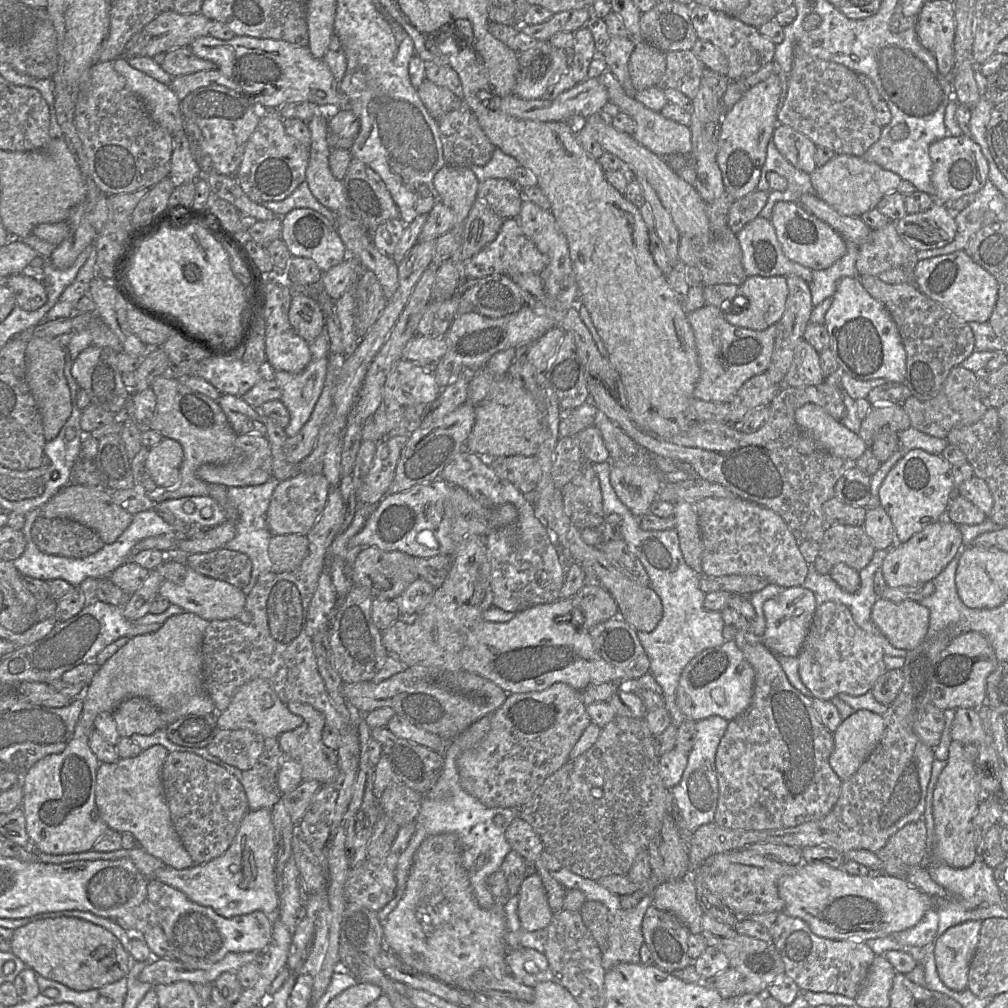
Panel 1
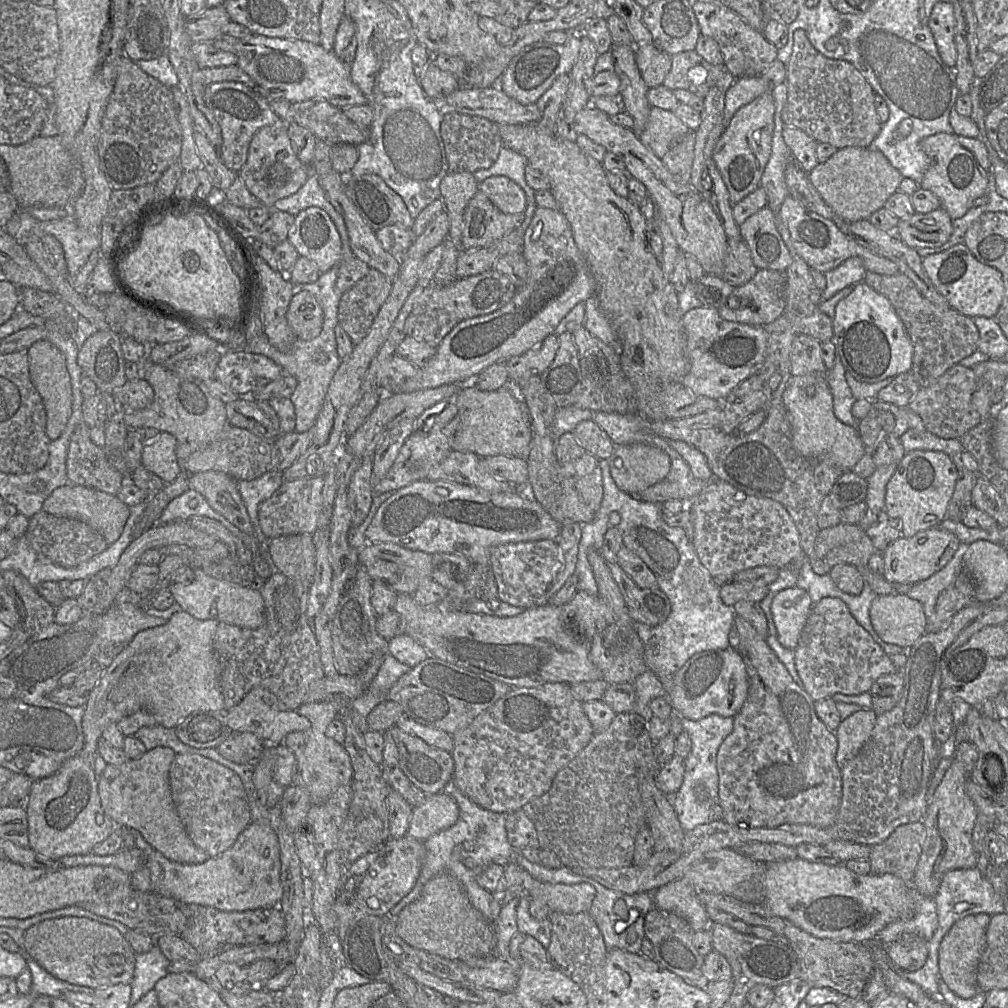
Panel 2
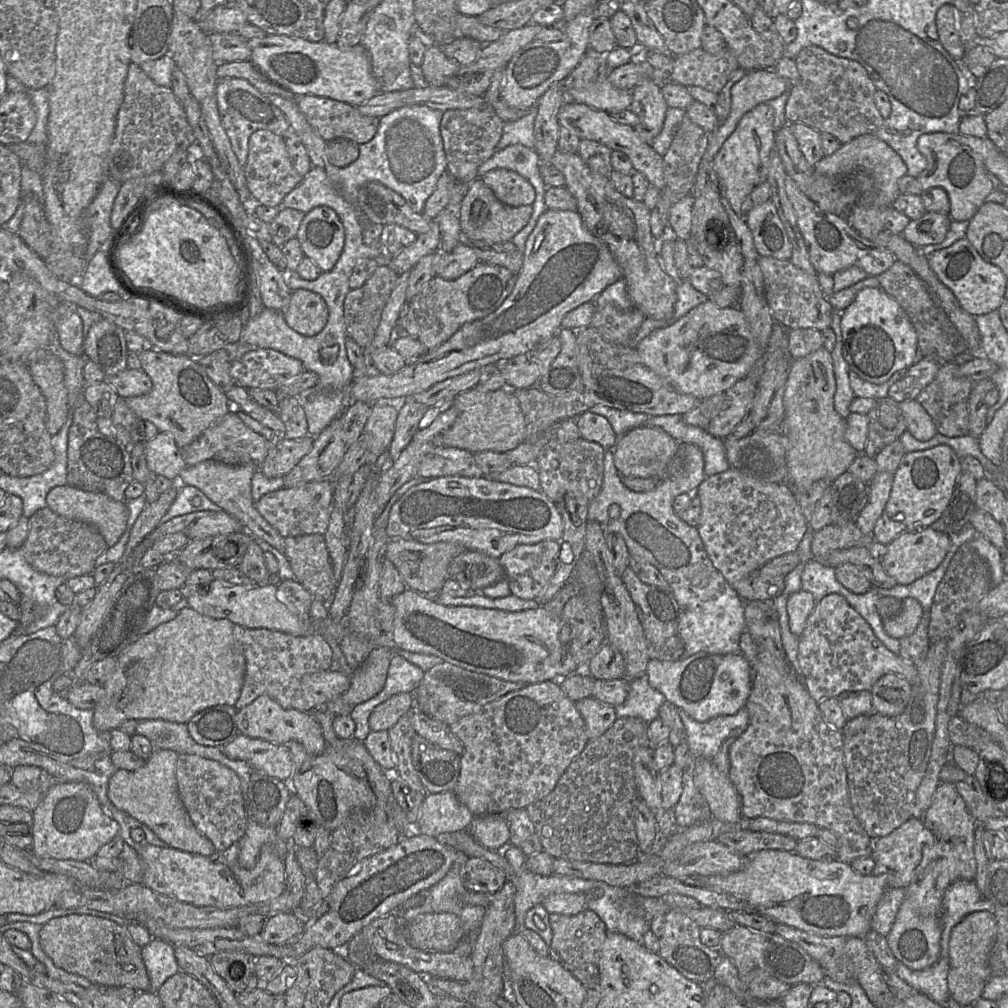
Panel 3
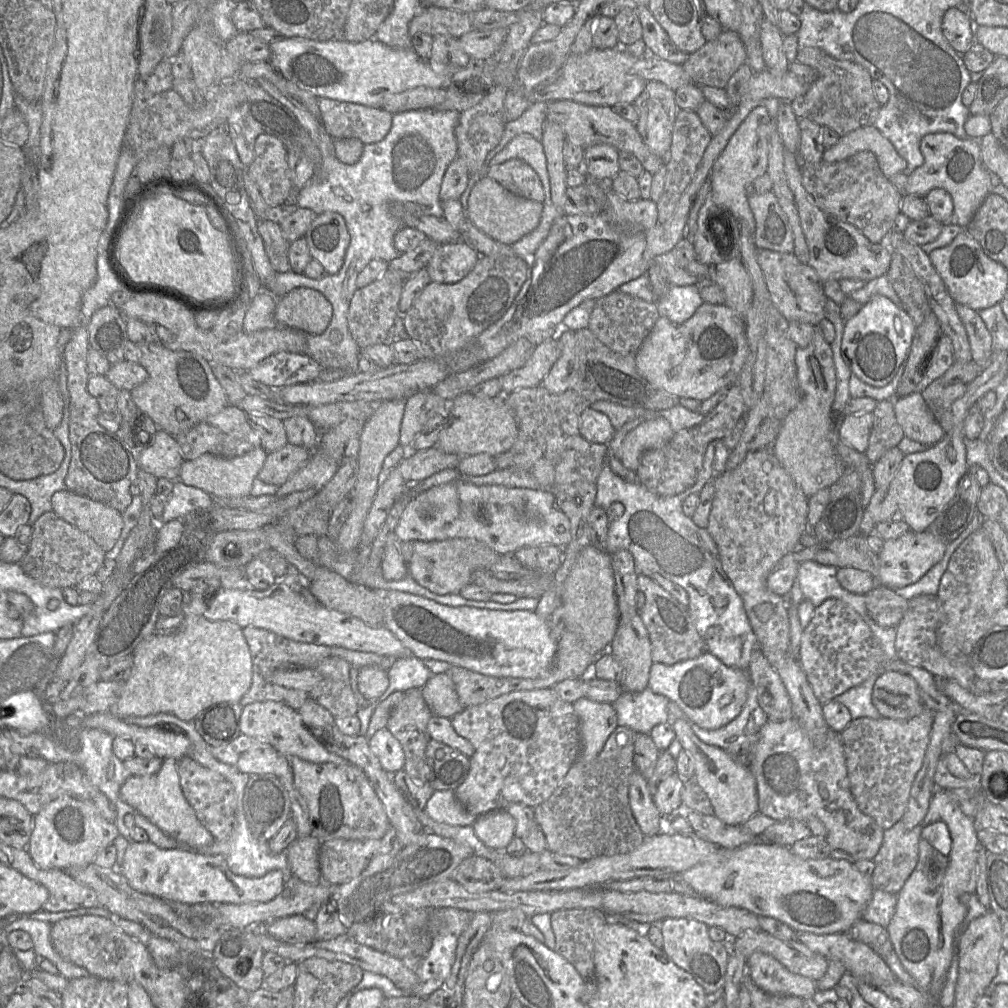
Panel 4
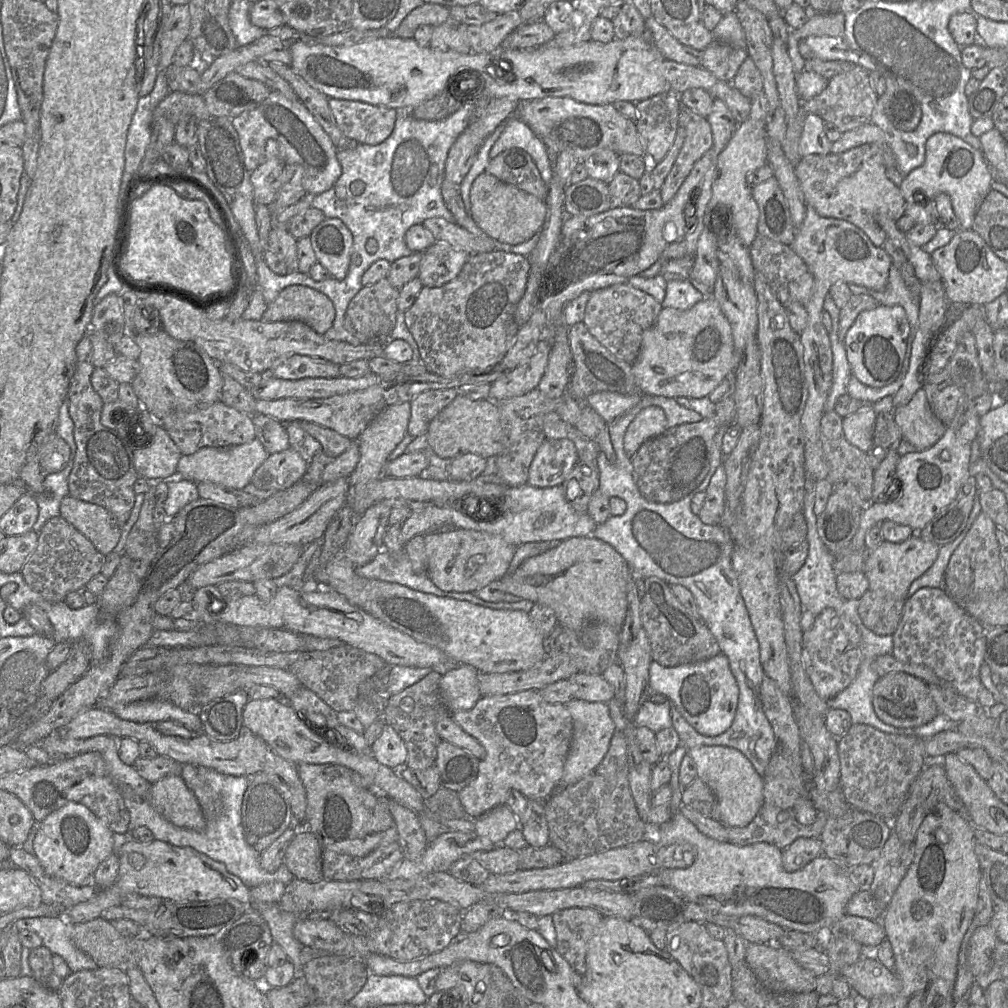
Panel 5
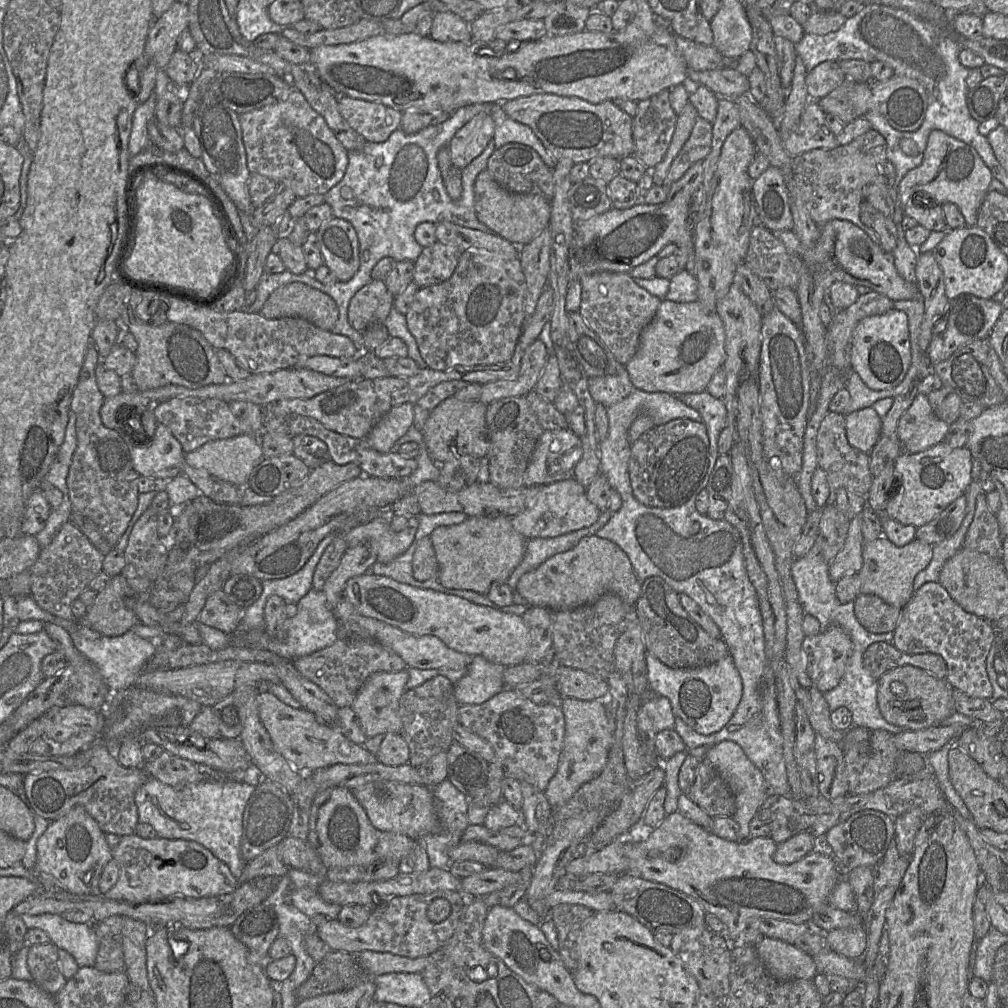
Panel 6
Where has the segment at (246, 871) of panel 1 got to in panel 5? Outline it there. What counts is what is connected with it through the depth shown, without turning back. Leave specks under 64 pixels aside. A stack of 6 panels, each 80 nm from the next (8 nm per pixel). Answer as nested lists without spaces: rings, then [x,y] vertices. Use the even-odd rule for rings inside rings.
[[[128,837],[128,840],[117,851],[119,870],[116,881],[106,889],[98,890],[96,895],[86,902],[79,903],[64,911],[64,919],[70,923],[85,923],[100,917],[102,911],[112,906],[120,906],[121,900],[130,894],[148,897],[159,897],[172,901],[206,901],[216,898],[234,898],[245,904],[277,903],[283,895],[285,884],[274,880],[263,880],[262,885],[249,888],[237,876],[231,874],[226,866],[209,856],[190,847],[178,847],[153,839],[150,842],[139,842]]]

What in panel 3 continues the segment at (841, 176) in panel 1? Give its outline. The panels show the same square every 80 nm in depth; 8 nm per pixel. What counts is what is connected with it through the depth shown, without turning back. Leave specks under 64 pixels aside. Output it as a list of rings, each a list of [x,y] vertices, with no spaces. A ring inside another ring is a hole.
[[[874,133],[861,135],[848,143],[842,144],[832,155],[823,156],[815,165],[814,173],[836,176],[856,172],[865,172],[872,177],[878,191],[875,205],[891,206],[900,195],[898,181],[907,174],[907,166],[903,159],[884,141]]]

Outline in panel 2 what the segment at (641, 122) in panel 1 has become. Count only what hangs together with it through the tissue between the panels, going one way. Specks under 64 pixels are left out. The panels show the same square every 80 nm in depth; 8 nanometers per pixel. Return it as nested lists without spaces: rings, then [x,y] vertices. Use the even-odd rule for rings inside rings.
[[[652,107],[640,141],[662,159],[670,147],[690,131],[671,110]]]

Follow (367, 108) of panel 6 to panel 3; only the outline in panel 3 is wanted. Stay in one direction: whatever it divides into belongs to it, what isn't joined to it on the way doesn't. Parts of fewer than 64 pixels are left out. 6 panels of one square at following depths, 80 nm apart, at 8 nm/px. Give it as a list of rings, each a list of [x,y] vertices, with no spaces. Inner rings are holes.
[[[313,95],[298,96],[293,101],[326,142],[345,139],[362,145],[377,133],[380,118],[365,116],[350,104]]]

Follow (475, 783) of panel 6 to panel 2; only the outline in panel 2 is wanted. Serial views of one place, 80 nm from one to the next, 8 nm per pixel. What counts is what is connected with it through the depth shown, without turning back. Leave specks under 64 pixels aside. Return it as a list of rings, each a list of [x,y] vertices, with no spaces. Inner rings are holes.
[[[397,726],[384,734],[395,742],[399,766],[417,788],[427,795],[444,791],[454,774],[454,760],[450,752],[430,746]]]

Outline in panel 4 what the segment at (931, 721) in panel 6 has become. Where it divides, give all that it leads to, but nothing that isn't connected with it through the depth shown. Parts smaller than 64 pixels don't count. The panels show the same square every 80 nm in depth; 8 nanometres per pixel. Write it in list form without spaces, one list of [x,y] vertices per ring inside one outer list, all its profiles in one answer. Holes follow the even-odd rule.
[[[888,671],[873,685],[872,704],[883,718],[907,720],[922,712],[917,682],[909,675]]]

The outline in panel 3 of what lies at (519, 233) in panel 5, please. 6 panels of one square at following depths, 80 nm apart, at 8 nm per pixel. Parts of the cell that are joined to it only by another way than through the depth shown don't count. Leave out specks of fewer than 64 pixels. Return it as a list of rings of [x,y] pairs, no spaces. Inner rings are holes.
[[[477,178],[469,185],[459,209],[462,240],[467,242],[483,241],[487,243],[505,243],[529,222],[533,211],[532,205],[511,207],[500,202],[493,191]]]

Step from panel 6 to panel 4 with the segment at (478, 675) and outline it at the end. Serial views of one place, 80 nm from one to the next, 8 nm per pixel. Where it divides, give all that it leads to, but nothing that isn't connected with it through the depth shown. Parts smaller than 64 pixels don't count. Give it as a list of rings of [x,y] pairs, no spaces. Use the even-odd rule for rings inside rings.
[[[446,672],[431,676],[421,692],[434,716],[451,719],[464,709],[454,682]]]

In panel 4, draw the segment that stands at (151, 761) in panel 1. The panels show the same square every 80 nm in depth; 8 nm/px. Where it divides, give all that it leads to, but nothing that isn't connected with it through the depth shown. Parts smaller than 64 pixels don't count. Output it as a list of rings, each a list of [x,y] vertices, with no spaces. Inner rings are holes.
[[[173,758],[163,759],[161,769],[154,775],[131,775],[121,786],[119,796],[123,802],[133,807],[177,842],[184,843],[192,850],[201,850],[212,845],[214,838],[199,821],[182,792],[177,761]]]

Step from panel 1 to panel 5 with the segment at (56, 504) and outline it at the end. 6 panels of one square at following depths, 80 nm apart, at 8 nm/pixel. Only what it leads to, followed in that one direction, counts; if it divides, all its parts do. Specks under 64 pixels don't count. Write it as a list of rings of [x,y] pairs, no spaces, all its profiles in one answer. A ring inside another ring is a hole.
[[[70,495],[60,503],[60,516],[87,537],[103,555],[117,545],[121,528],[103,507],[76,499]]]

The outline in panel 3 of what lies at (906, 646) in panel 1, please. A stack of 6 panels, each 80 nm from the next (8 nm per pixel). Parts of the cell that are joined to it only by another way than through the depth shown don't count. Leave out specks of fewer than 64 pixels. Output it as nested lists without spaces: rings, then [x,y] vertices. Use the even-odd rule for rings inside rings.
[[[914,598],[902,600],[901,611],[893,618],[883,620],[885,632],[900,640],[911,635],[917,628],[924,614],[921,604]]]

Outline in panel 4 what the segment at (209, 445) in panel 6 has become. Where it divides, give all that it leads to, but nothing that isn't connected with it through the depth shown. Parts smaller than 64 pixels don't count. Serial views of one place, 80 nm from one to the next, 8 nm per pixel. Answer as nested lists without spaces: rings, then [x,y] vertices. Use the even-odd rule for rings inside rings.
[[[262,447],[254,449],[242,456],[230,459],[205,453],[196,459],[184,460],[180,468],[178,479],[188,486],[202,489],[211,496],[246,496],[250,494],[253,481],[261,470],[267,454],[268,453]]]

